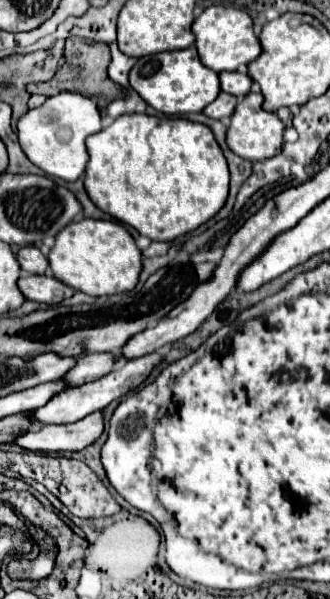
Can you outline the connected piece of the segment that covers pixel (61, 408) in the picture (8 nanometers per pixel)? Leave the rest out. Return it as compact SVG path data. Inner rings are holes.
M153 353L153 355L145 355L145 357L139 357L139 359L133 359L133 361L127 361L125 365L113 369L109 375L103 375L99 377L97 381L91 381L91 383L85 383L81 387L71 387L69 391L61 391L61 395L55 395L55 399L51 399L45 407L39 407L35 411L29 413L29 419L33 421L39 421L43 425L49 425L49 423L75 423L87 415L91 415L93 411L101 411L103 407L107 407L113 399L119 399L121 395L125 395L127 391L139 387L145 377L151 373L151 369L161 361L161 355L159 353Z

